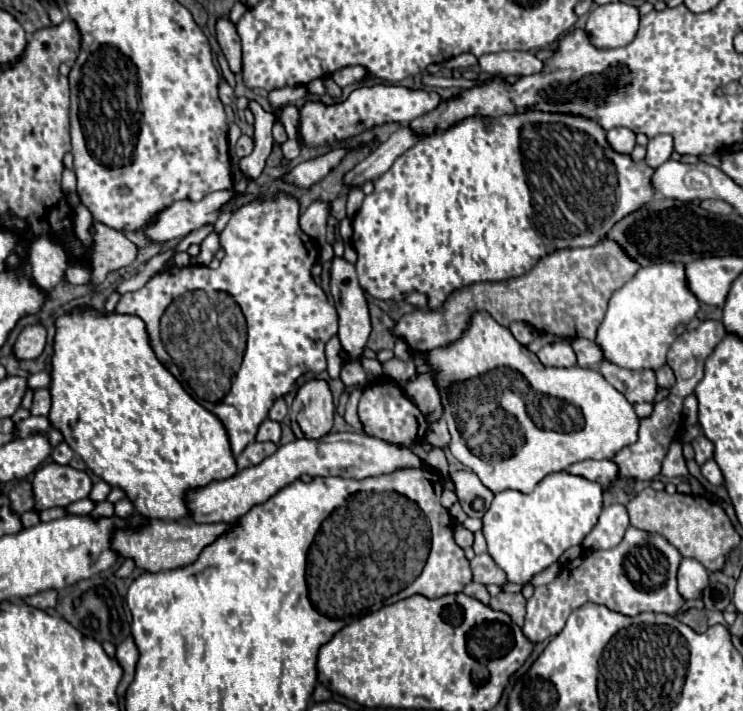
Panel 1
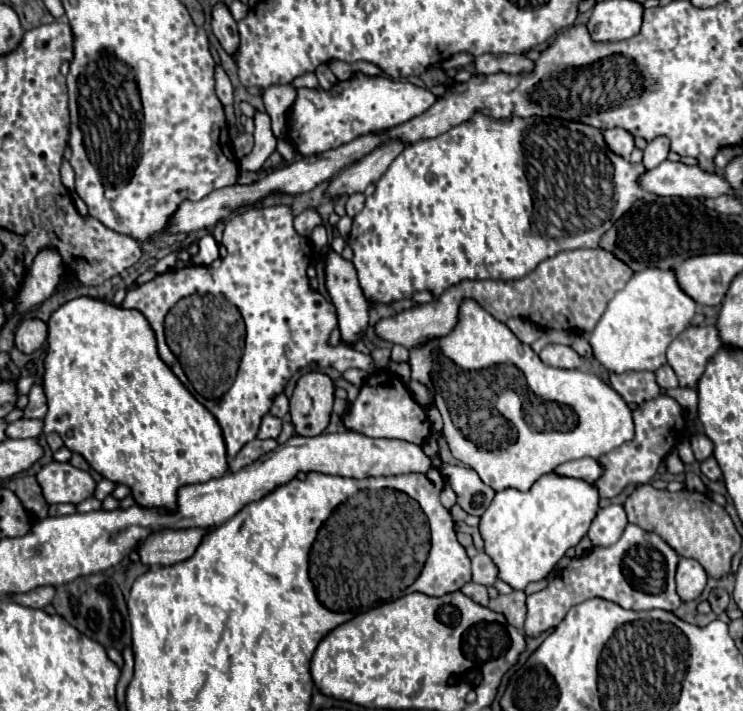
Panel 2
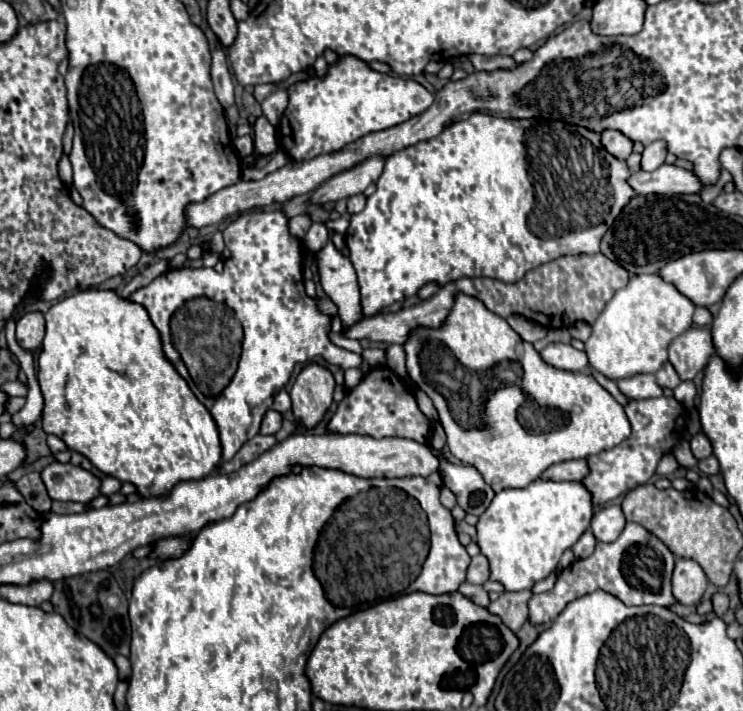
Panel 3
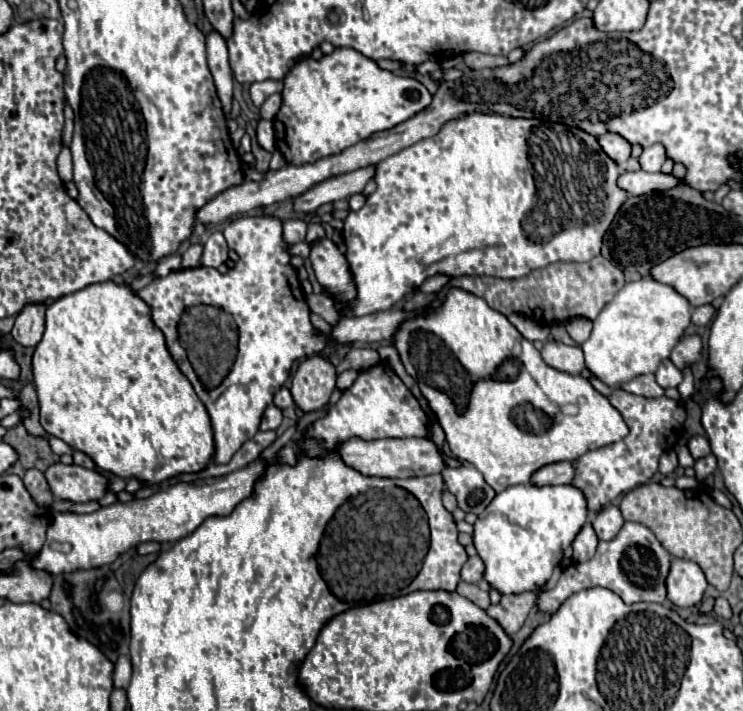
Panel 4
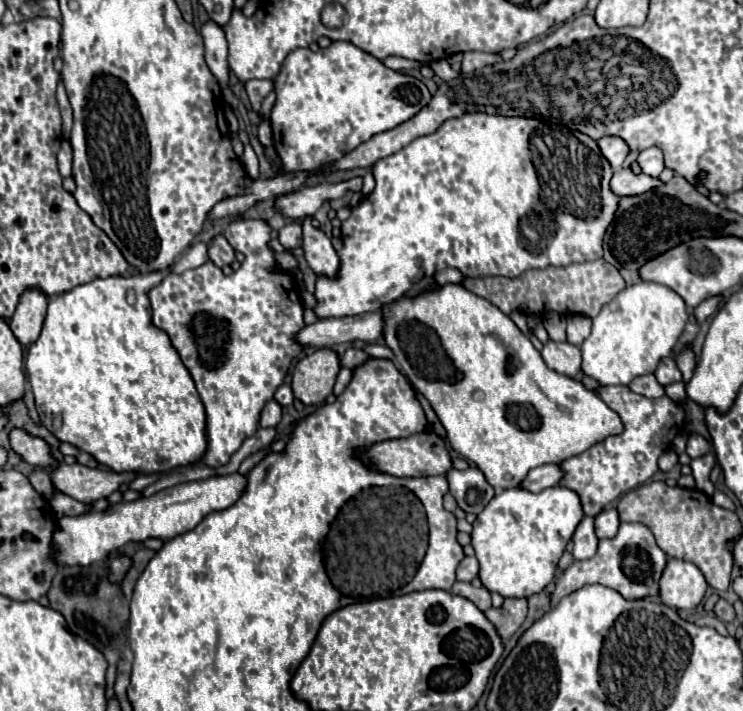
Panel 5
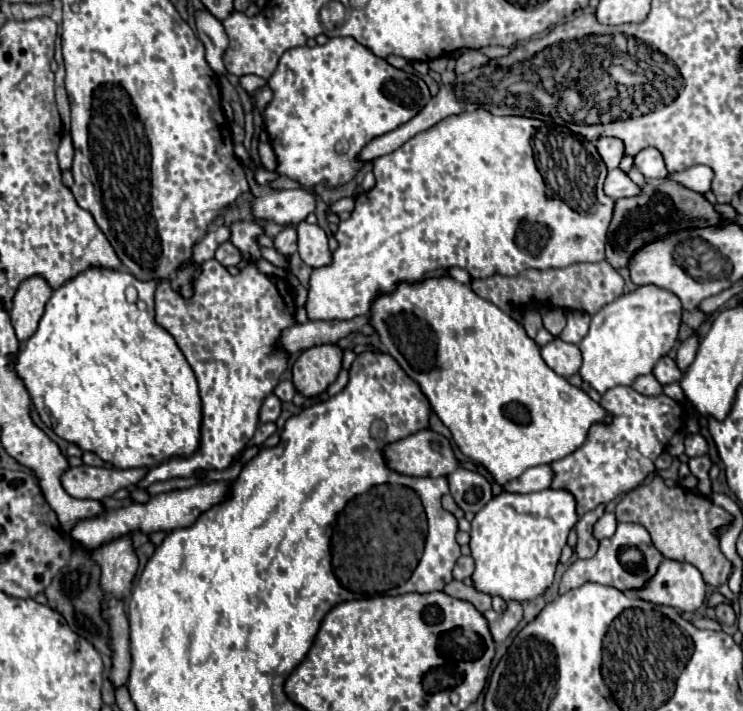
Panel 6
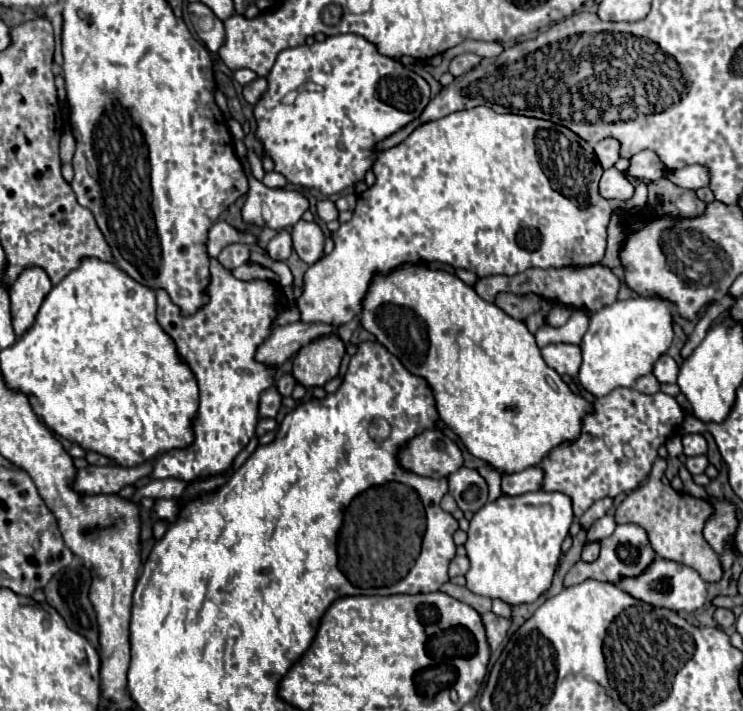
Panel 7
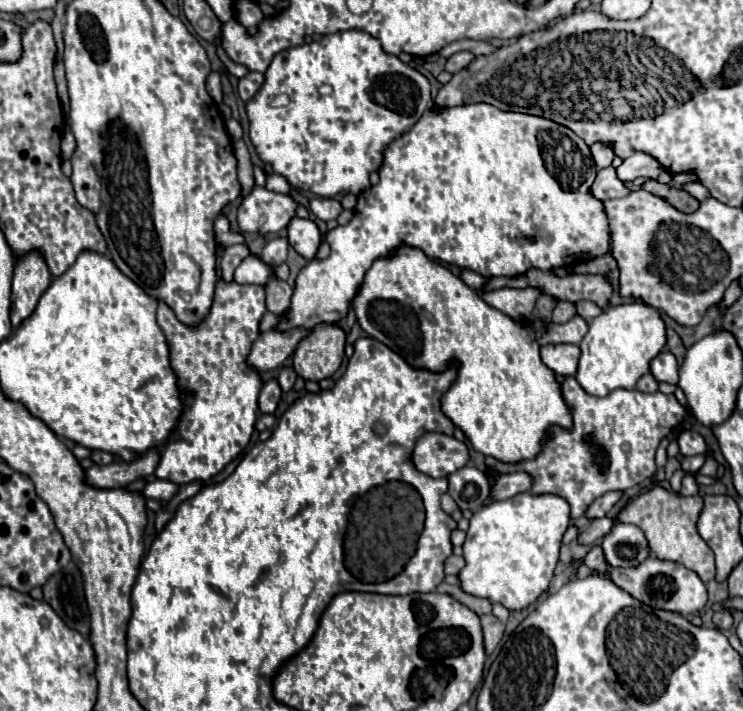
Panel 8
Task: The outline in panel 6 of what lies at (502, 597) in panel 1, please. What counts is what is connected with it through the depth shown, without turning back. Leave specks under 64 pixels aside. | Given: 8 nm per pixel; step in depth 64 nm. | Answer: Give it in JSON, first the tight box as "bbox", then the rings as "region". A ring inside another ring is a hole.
{"bbox":[484,602,522,644],"region":[[[508,602],[506,612],[498,614],[494,610],[488,610],[488,612],[484,612],[484,618],[488,622],[494,642],[502,644],[510,636],[510,632],[518,626],[518,622],[522,620],[522,606],[518,602]]]}

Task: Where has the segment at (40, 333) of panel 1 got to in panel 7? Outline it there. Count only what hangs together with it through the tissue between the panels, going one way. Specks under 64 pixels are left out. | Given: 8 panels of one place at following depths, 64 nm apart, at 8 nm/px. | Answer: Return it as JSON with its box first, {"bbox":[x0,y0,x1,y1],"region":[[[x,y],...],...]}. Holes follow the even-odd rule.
{"bbox":[10,268,52,336],"region":[[[26,268],[10,286],[10,302],[12,302],[12,326],[16,336],[24,334],[28,326],[32,326],[42,300],[52,290],[52,282],[48,274],[38,268]]]}

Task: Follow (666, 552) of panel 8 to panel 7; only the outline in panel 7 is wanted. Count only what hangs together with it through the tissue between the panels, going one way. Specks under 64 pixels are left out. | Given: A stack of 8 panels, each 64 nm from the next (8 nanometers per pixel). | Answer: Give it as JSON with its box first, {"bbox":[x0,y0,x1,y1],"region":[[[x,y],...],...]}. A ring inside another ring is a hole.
{"bbox":[616,470,722,582],"region":[[[652,470],[648,482],[642,488],[634,490],[616,508],[616,522],[618,524],[632,522],[632,524],[642,526],[650,538],[654,552],[660,558],[674,560],[674,562],[694,568],[702,576],[704,582],[718,582],[722,578],[720,560],[716,558],[716,552],[708,546],[708,542],[704,542],[704,536],[702,536],[702,528],[704,528],[706,518],[712,514],[712,506],[706,500],[694,498],[686,492],[676,492],[674,488],[662,484],[660,476],[662,474]]]}

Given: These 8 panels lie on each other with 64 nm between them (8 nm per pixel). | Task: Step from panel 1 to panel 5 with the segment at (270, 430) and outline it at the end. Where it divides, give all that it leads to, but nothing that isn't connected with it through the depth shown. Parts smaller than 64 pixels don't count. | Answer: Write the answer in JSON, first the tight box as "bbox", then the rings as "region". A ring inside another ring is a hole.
{"bbox":[260,400,282,428],"region":[[[270,400],[264,410],[262,410],[262,416],[260,416],[260,426],[262,428],[268,428],[268,426],[276,426],[282,418],[282,406],[276,402],[276,400]]]}

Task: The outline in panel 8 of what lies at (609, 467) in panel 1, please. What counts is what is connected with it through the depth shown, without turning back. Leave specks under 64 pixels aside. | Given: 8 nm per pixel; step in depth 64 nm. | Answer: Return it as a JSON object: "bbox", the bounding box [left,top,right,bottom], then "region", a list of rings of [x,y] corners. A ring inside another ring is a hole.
{"bbox":[490,472,532,500],"region":[[[512,472],[512,474],[500,474],[496,476],[496,482],[490,488],[492,500],[506,500],[520,492],[528,492],[532,486],[532,478],[524,472]]]}

